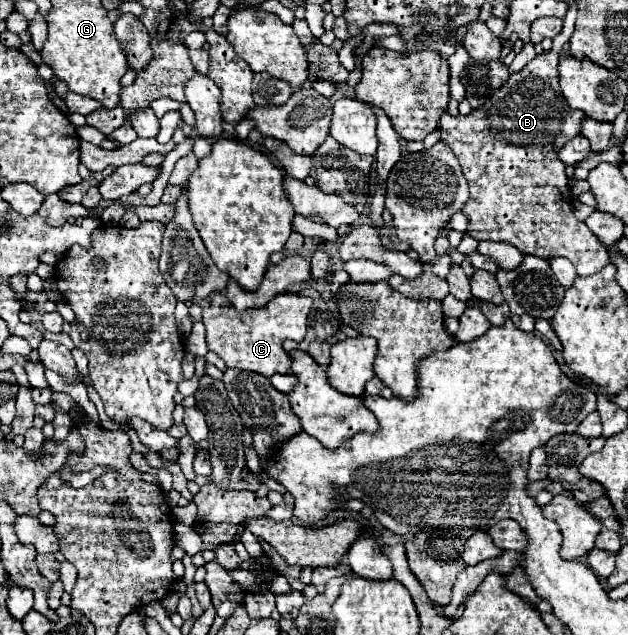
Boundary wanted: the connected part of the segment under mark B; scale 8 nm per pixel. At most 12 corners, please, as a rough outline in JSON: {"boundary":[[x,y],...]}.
{"boundary":[[564,21],[442,141],[470,187],[470,237],[578,275],[608,265],[572,215],[558,151],[580,133],[558,83]]}

